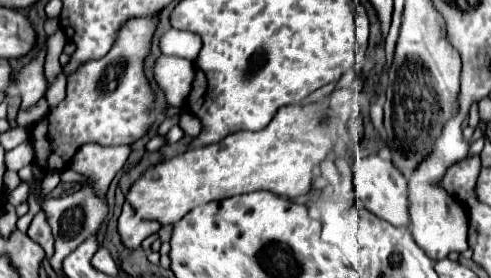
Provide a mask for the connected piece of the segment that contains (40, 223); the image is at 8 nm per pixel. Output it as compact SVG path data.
M43 211L42 214L37 214L34 217L34 223L31 223L27 234L44 249L47 259L53 256L54 240L51 234L51 228L47 224L47 218Z

